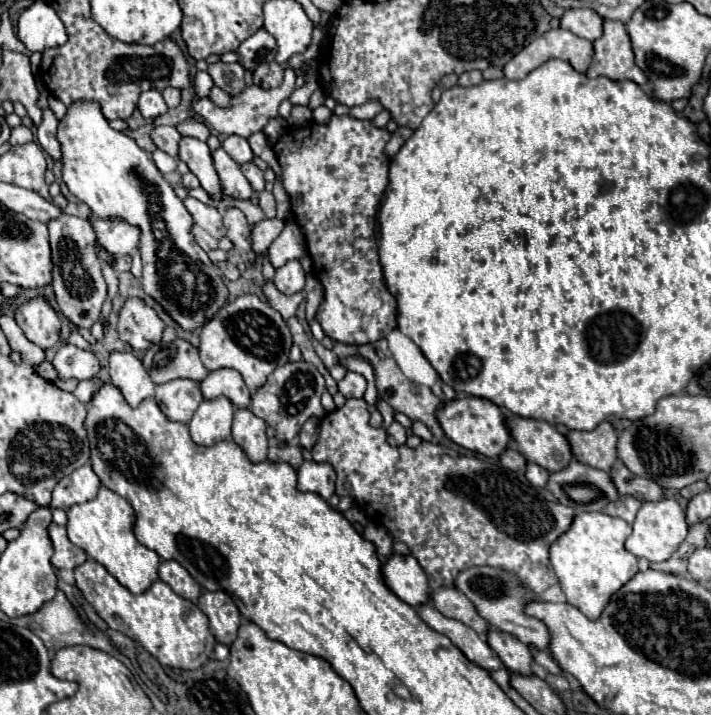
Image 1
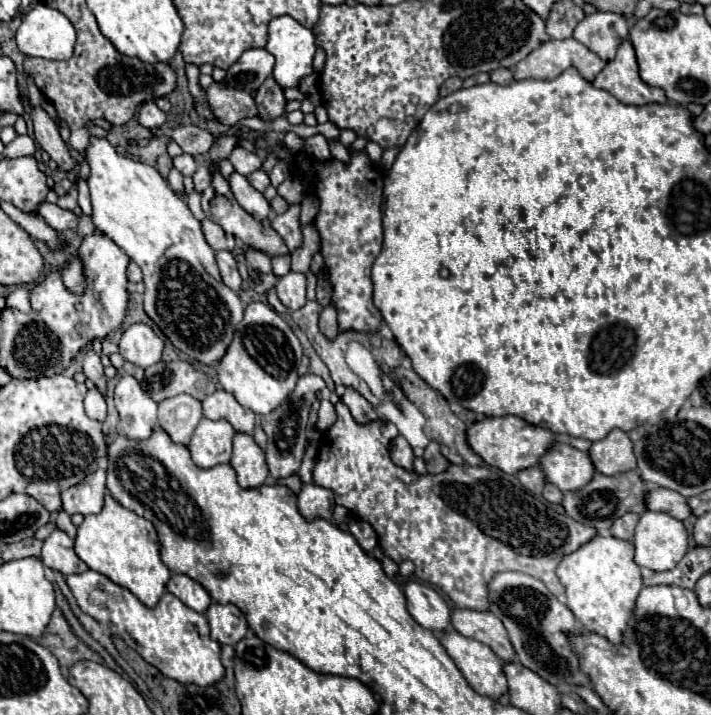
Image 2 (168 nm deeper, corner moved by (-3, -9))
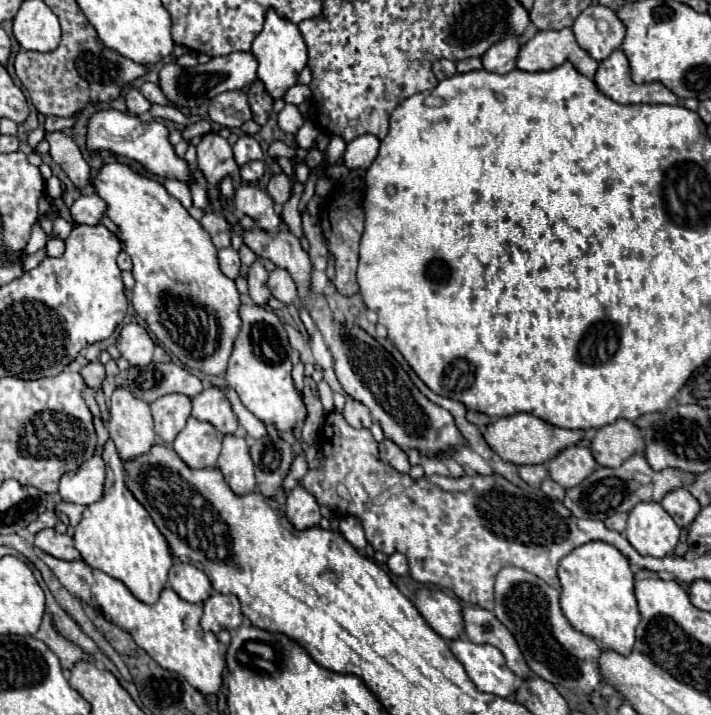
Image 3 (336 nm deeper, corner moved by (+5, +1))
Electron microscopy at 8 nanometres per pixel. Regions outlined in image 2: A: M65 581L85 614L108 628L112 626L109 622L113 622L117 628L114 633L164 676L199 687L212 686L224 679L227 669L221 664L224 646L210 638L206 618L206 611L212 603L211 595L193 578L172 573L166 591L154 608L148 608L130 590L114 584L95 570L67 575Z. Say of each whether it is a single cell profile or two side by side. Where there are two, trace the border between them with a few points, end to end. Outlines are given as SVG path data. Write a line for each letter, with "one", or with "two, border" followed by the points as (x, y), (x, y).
A: two, border (166, 591), (173, 593), (192, 609), (205, 613)

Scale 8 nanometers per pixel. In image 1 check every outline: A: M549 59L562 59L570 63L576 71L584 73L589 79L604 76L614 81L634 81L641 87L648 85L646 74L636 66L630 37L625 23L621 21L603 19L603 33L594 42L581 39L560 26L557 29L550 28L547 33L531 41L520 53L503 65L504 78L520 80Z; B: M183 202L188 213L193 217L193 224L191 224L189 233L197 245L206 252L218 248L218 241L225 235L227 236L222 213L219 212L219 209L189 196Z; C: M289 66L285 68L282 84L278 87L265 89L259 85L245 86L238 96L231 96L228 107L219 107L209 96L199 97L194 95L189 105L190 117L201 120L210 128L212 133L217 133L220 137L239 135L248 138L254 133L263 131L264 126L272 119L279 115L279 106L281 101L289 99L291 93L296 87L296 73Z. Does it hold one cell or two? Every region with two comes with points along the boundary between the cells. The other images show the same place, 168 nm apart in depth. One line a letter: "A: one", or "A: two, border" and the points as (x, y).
A: two, border (592, 42), (593, 54), (586, 73)
B: two, border (193, 223), (195, 222), (201, 226), (218, 240)
C: one

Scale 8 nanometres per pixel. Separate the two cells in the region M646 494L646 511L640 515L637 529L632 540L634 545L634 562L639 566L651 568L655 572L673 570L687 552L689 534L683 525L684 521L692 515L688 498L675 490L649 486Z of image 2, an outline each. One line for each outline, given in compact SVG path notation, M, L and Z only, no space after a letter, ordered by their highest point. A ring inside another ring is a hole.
M649 486L646 494L646 510L670 514L676 520L684 522L692 515L688 498L682 496L675 490L660 488L660 486Z
M651 510L643 511L632 540L632 545L634 545L634 562L639 564L639 566L651 568L655 572L673 570L685 556L687 542L690 541L688 531L683 524L683 522L676 520L670 514L653 512Z

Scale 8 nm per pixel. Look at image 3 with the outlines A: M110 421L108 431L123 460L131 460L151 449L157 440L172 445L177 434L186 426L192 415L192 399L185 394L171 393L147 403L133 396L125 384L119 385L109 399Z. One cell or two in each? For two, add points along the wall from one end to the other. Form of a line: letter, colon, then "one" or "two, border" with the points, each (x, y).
A: two, border (150, 403), (149, 410), (157, 439)

